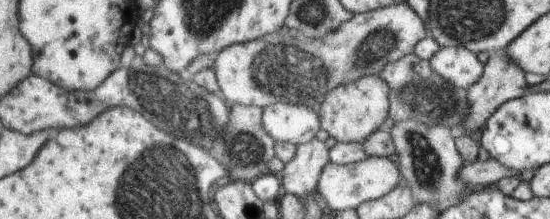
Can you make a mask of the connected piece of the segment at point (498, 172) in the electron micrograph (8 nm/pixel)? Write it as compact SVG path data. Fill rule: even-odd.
M490 157L487 161L477 159L469 165L464 165L463 169L459 171L457 179L478 189L495 186L500 179L511 175L517 176L517 171L512 171Z

